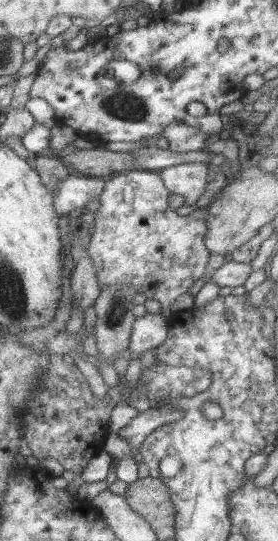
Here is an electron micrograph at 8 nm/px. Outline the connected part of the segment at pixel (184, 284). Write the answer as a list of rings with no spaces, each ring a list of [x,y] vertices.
[[[130,170],[108,178],[104,194],[99,199],[101,208],[96,213],[98,230],[90,244],[90,253],[103,286],[118,283],[136,287],[142,298],[157,299],[162,303],[166,318],[174,312],[172,305],[176,299],[188,293],[192,285],[204,277],[213,254],[206,247],[208,221],[212,219],[212,211],[203,207],[189,216],[178,215],[176,208],[172,207],[172,194],[162,175],[152,170]]]

